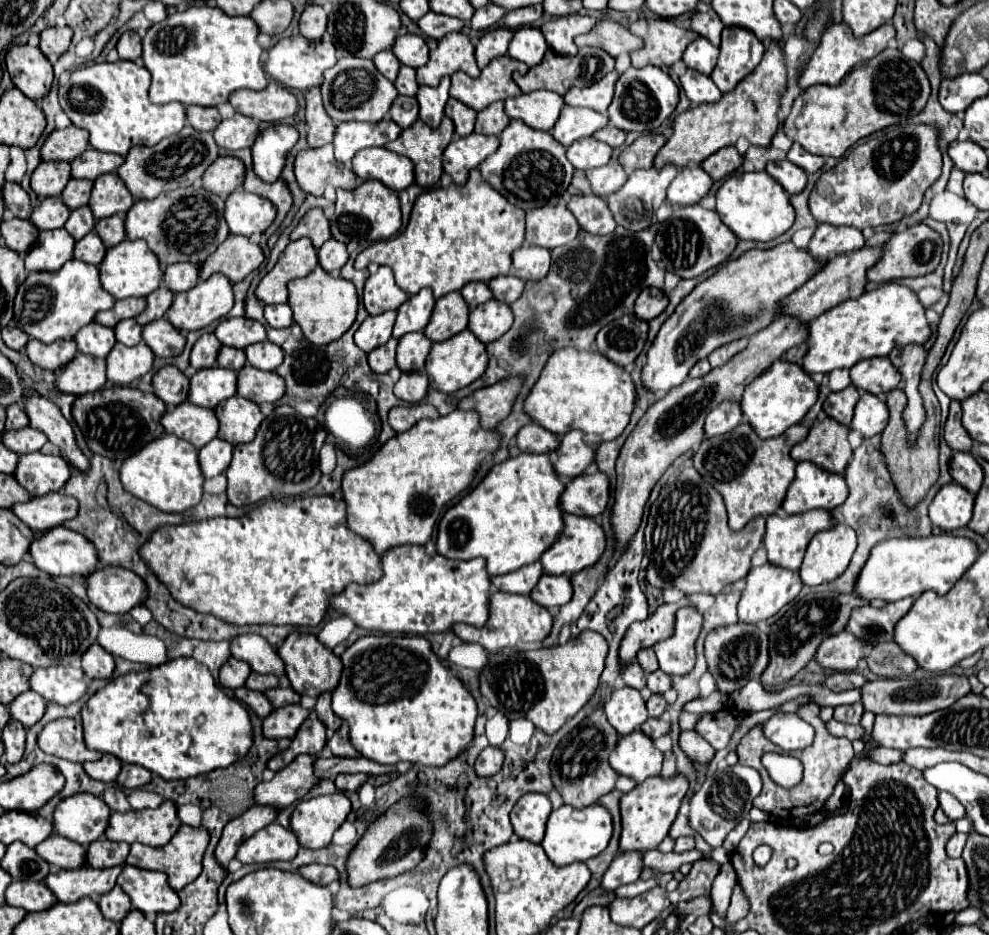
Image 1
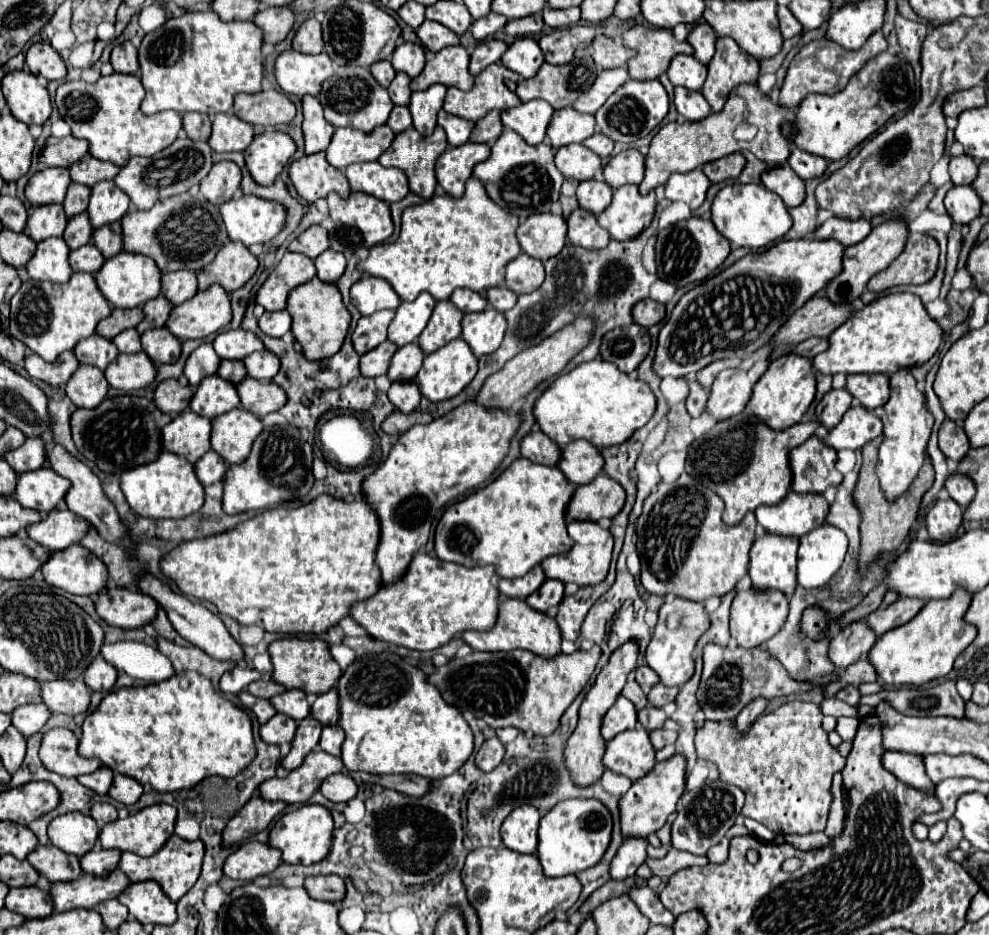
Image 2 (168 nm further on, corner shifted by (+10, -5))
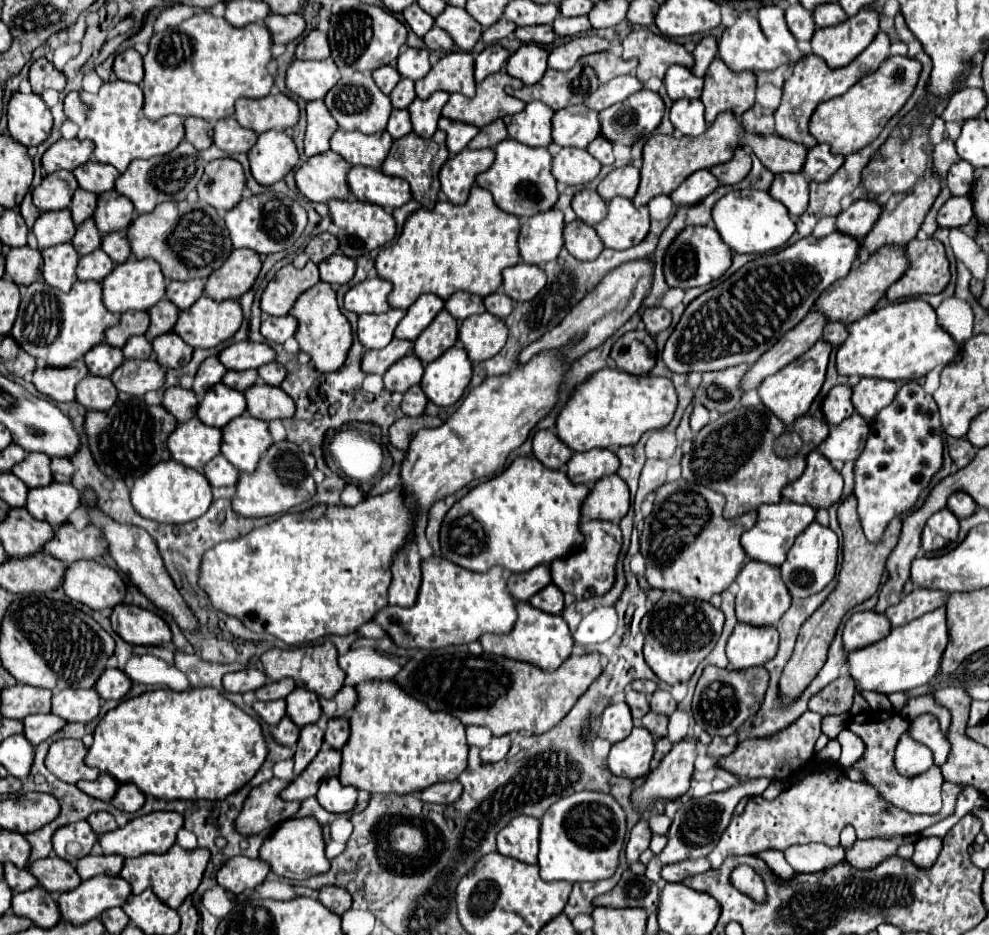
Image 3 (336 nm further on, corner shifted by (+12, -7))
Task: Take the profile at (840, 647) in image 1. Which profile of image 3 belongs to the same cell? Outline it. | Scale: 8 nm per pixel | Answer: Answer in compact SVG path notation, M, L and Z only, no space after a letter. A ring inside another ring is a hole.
M874 610L854 612L844 626L844 634L842 634L844 652L850 654L854 650L860 650L864 646L882 640L884 636L890 634L890 628L892 626L884 614L876 614Z

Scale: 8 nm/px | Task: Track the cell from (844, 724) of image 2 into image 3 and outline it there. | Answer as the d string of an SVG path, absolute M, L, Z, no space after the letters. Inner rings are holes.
M844 728L844 730L838 734L836 740L838 740L840 746L842 746L840 764L842 764L844 768L850 768L854 762L860 760L862 752L864 752L864 742L862 742L852 730L848 730L848 728Z

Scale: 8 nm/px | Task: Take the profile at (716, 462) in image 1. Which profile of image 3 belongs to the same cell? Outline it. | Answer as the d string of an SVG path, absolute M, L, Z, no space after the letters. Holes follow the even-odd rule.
M764 404L756 408L736 408L722 414L718 420L706 424L694 438L694 446L682 456L682 478L696 482L700 486L712 488L726 498L724 518L738 518L762 504L778 504L782 500L782 490L792 480L796 480L806 466L806 456L828 436L828 424L812 416L798 418L792 426L784 426Z

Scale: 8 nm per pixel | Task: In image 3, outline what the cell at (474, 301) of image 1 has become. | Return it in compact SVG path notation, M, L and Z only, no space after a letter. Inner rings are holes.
M456 292L446 300L446 310L456 318L464 320L472 314L482 314L486 308L482 304L482 298L470 292Z

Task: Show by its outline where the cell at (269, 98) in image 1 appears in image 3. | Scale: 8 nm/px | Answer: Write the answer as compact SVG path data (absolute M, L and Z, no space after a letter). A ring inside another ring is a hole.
M268 94L258 100L236 100L236 120L256 134L292 128L298 122L298 114L298 104L284 94Z

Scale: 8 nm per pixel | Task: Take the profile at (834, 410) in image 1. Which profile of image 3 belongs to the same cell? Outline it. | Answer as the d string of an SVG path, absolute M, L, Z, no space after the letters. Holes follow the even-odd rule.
M834 386L828 392L828 396L824 398L822 412L824 412L824 418L830 426L840 424L844 418L848 418L854 412L854 406L850 402L850 394L852 394L852 390L848 386Z

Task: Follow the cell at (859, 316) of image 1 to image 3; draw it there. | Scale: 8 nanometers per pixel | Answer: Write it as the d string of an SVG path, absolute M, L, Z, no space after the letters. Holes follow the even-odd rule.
M910 298L872 310L854 324L848 324L846 330L848 338L836 352L836 370L842 376L918 380L936 366L952 362L960 350L960 344L940 328L934 308L922 298Z

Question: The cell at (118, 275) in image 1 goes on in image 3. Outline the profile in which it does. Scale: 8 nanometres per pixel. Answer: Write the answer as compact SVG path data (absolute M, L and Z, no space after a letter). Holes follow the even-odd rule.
M128 258L126 262L116 264L112 274L104 278L102 300L104 300L104 306L114 314L122 314L126 310L150 310L158 300L164 298L164 290L166 290L166 280L156 260Z

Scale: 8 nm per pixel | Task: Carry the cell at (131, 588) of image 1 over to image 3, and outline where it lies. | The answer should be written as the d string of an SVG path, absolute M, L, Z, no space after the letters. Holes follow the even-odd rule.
M118 604L112 608L110 622L114 632L128 644L162 644L172 638L166 622L152 610Z

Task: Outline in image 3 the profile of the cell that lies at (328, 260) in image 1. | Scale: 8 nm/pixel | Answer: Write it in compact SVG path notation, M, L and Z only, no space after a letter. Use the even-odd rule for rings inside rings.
M332 254L330 258L322 260L318 266L320 266L320 280L332 284L334 288L340 284L346 284L356 270L354 260L344 258L344 254Z

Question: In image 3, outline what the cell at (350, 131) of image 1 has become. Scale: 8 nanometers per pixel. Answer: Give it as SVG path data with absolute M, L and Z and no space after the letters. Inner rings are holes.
M338 128L330 138L330 150L342 156L350 166L380 168L390 146L392 136L386 130L366 136L362 132L346 132Z

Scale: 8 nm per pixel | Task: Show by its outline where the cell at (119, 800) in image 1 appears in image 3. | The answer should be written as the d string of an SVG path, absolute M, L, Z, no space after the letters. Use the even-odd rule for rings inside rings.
M96 812L96 814L90 814L88 816L88 822L92 826L92 830L96 834L104 834L104 832L110 832L110 830L116 830L116 820L112 814L108 812Z

